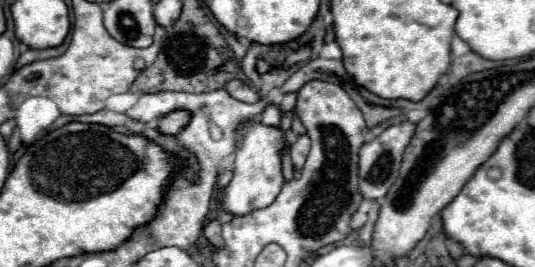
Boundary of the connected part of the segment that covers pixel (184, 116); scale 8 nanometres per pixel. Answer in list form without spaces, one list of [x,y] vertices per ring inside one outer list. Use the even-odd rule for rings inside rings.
[[[175,110],[175,112],[169,112],[161,124],[159,124],[159,130],[163,134],[179,134],[191,120],[191,112],[189,110]]]

